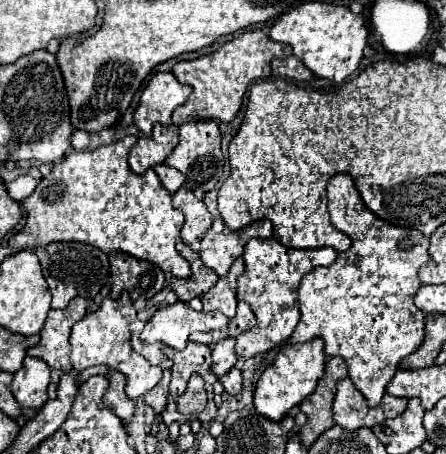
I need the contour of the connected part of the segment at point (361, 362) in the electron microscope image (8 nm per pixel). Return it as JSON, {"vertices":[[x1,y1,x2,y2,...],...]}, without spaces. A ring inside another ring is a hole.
{"vertices":[[334,174,326,186,326,196,332,226,344,232,352,240,352,246,346,252,338,254,332,266,314,268,302,278,302,284,298,288,302,318,288,342,308,342,312,338,322,338,326,356,344,358,348,364,348,376,364,394,368,406,378,406,386,392,386,384,398,370,398,362,404,356,412,354,424,340,424,312,414,306,414,294,420,288,418,270,430,260,430,238,418,230,396,228,372,214,354,188,350,174]]}

